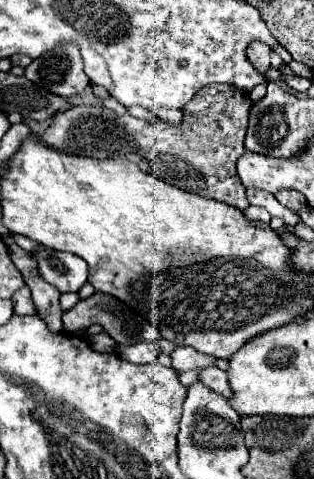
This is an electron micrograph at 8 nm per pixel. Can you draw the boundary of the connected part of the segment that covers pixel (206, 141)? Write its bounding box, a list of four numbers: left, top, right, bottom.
[41,84,251,210]

